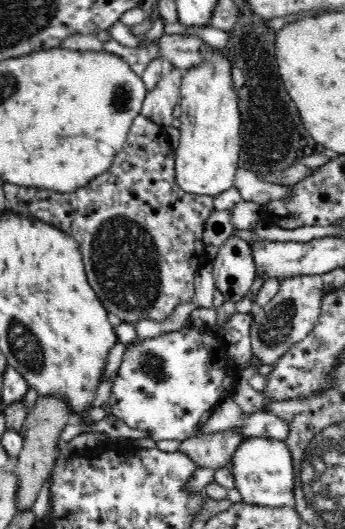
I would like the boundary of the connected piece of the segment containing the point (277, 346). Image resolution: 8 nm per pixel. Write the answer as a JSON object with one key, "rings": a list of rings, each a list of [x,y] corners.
{"rings":[[[321,275],[293,276],[279,281],[280,288],[275,297],[253,313],[252,354],[258,356],[262,364],[276,363],[293,344],[311,336],[321,315],[322,298],[325,296]]]}

